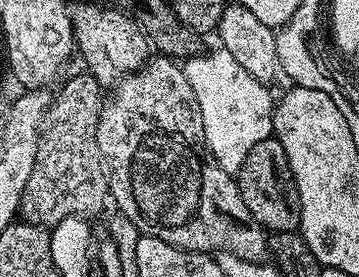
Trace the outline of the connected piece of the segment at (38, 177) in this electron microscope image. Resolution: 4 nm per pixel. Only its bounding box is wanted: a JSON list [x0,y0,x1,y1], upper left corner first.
[19,74,110,229]

